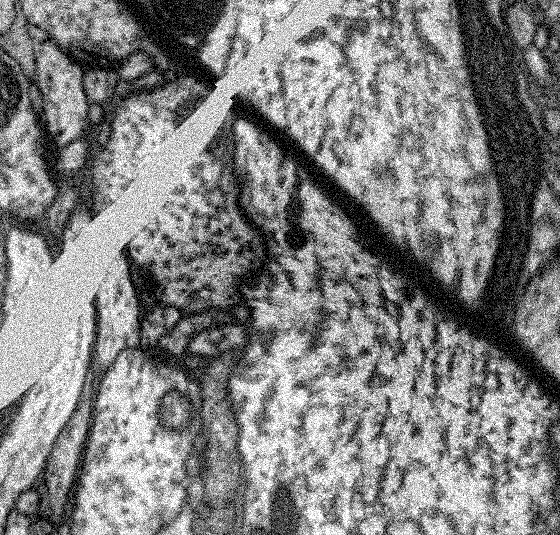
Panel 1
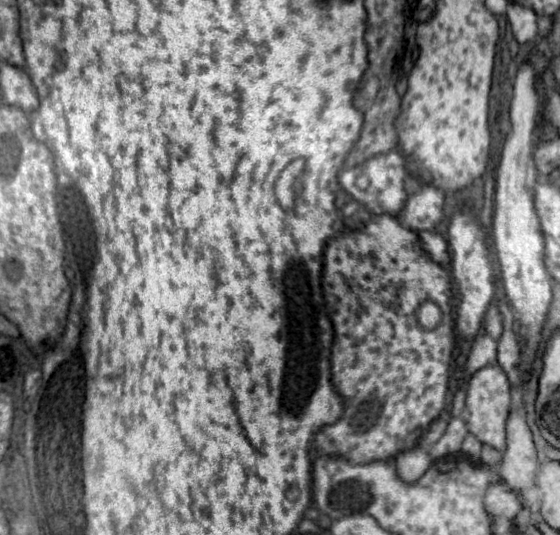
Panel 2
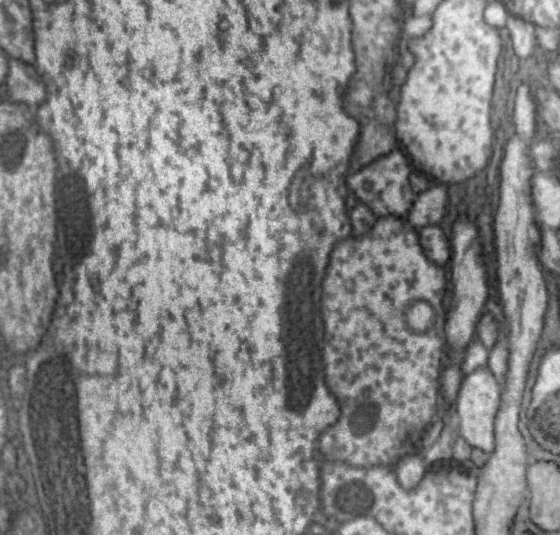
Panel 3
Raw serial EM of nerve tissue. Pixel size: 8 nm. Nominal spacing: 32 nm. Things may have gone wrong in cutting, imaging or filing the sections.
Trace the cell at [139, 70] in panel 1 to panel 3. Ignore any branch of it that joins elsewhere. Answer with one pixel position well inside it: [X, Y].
[410, 470]

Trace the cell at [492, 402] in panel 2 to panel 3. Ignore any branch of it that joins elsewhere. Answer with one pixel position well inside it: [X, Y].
[478, 401]

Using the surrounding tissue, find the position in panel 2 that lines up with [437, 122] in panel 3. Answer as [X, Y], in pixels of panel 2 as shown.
[439, 118]

